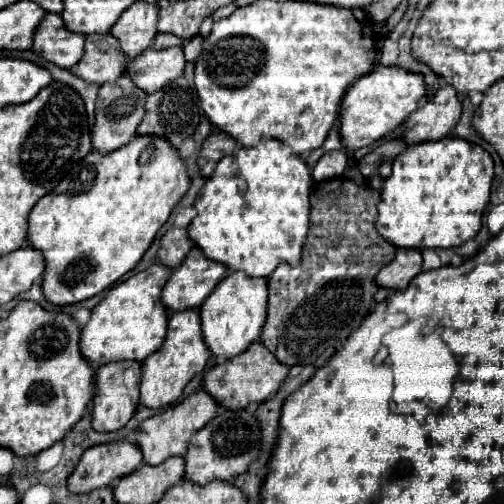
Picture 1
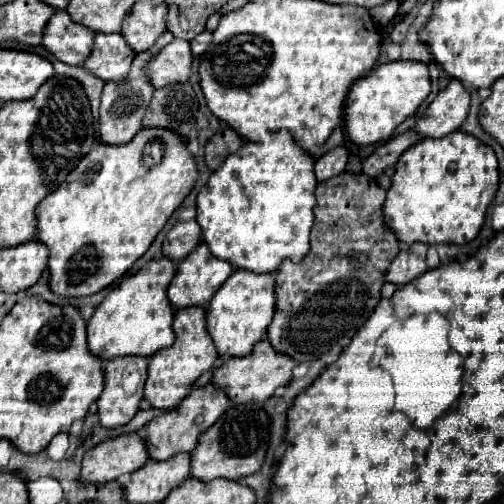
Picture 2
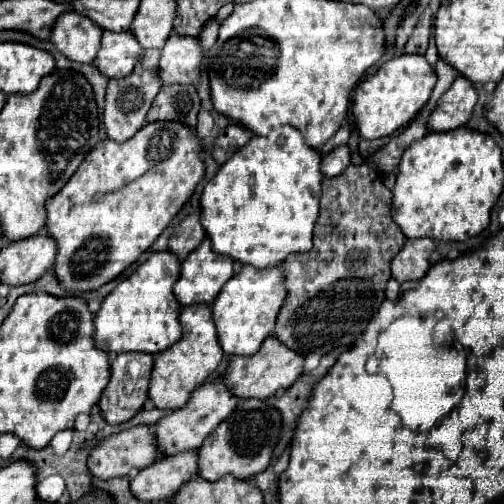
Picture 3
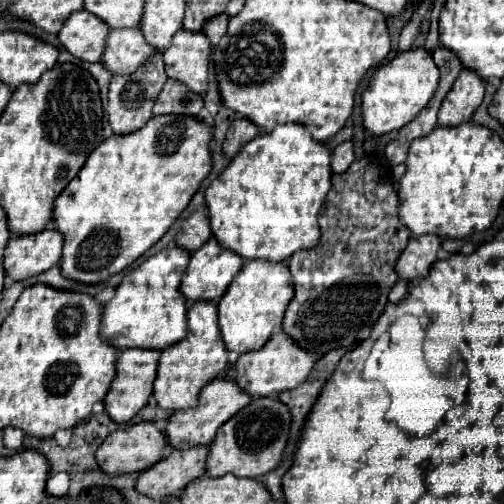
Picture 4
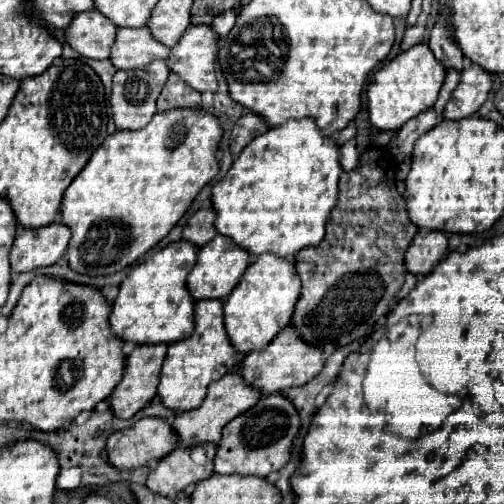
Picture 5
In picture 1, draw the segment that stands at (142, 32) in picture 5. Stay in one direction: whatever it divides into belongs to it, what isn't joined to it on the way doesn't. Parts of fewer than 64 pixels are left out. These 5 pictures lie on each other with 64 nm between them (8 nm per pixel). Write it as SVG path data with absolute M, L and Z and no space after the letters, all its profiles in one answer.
M86 36L86 52L80 64L72 66L72 72L88 82L114 82L122 76L128 56L122 52L118 38L114 36Z

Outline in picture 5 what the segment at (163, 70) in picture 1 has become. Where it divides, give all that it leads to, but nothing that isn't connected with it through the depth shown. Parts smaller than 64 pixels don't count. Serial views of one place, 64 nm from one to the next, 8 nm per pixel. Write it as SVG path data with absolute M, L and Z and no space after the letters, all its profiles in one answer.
M208 24L190 26L180 38L180 44L172 48L168 68L178 72L182 80L192 84L198 92L216 92L218 80L214 72L216 56L220 52L218 34Z

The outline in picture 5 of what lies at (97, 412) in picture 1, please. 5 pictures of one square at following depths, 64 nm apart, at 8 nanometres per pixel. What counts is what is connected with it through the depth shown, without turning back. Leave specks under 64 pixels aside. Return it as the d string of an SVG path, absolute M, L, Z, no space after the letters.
M138 344L132 352L126 356L126 370L122 382L112 392L112 410L120 418L132 418L138 410L142 410L154 396L162 372L162 364L166 360L168 344Z

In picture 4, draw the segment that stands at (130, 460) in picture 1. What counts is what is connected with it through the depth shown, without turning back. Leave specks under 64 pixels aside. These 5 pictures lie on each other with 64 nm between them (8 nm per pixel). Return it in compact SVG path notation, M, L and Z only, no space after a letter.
M138 422L138 424L132 424L130 428L108 434L106 440L102 442L100 452L96 452L96 460L100 460L100 468L104 468L104 472L126 474L136 470L148 470L168 452L170 452L170 444L164 432L154 422Z

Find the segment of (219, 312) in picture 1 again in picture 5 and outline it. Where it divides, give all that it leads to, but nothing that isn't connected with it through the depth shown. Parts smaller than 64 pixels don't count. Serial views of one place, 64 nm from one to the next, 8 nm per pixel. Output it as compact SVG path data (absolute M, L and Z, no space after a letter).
M270 252L256 256L250 262L240 284L224 300L226 330L236 350L240 354L248 354L252 350L266 348L274 340L274 336L292 322L292 314L300 298L300 290L302 284L294 260L280 258Z

